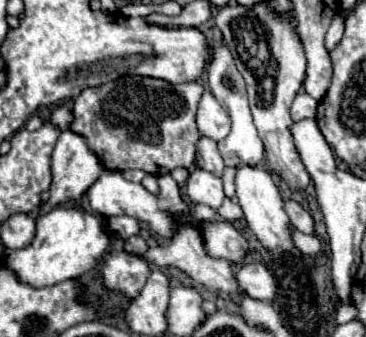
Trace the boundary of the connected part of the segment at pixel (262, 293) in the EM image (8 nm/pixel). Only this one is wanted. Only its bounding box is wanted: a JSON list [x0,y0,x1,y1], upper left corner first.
[236,263,276,301]

